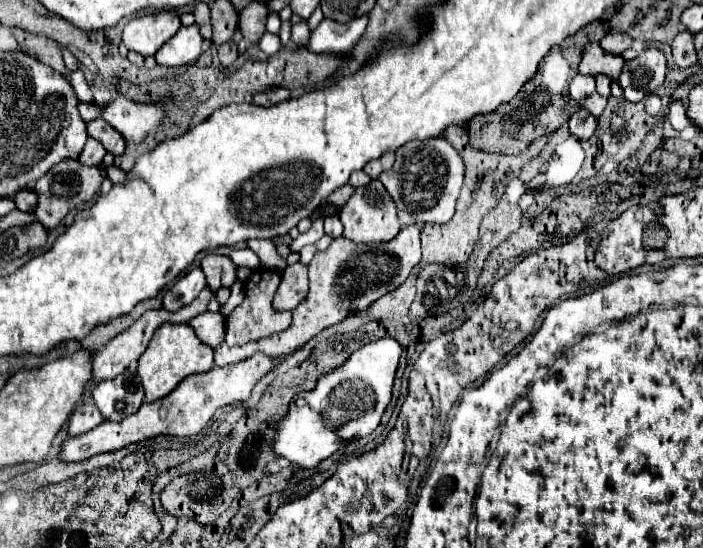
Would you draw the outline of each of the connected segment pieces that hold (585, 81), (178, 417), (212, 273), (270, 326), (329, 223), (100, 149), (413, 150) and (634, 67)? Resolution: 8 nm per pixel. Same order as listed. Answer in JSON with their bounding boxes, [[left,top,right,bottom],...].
[[570,74,596,102],[60,352,278,462],[202,254,238,290],[226,268,292,346],[324,216,342,238],[80,138,106,166],[378,138,464,224],[618,48,668,102]]

